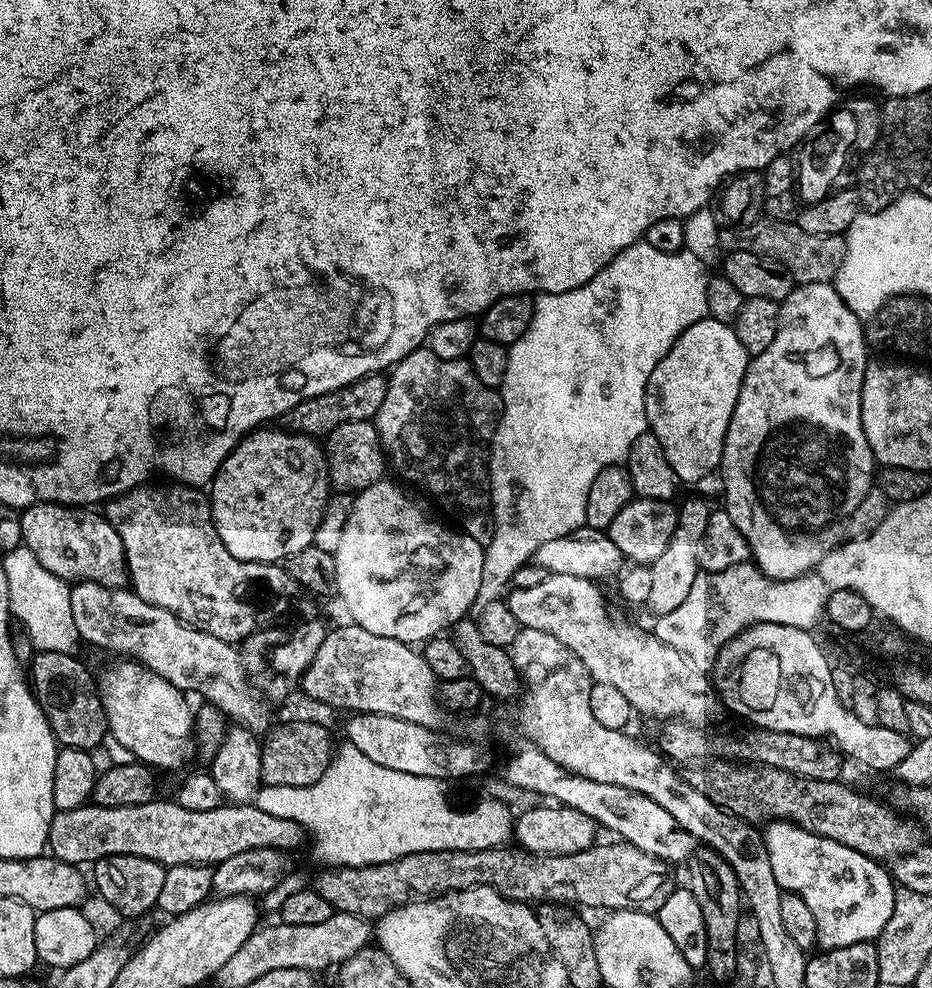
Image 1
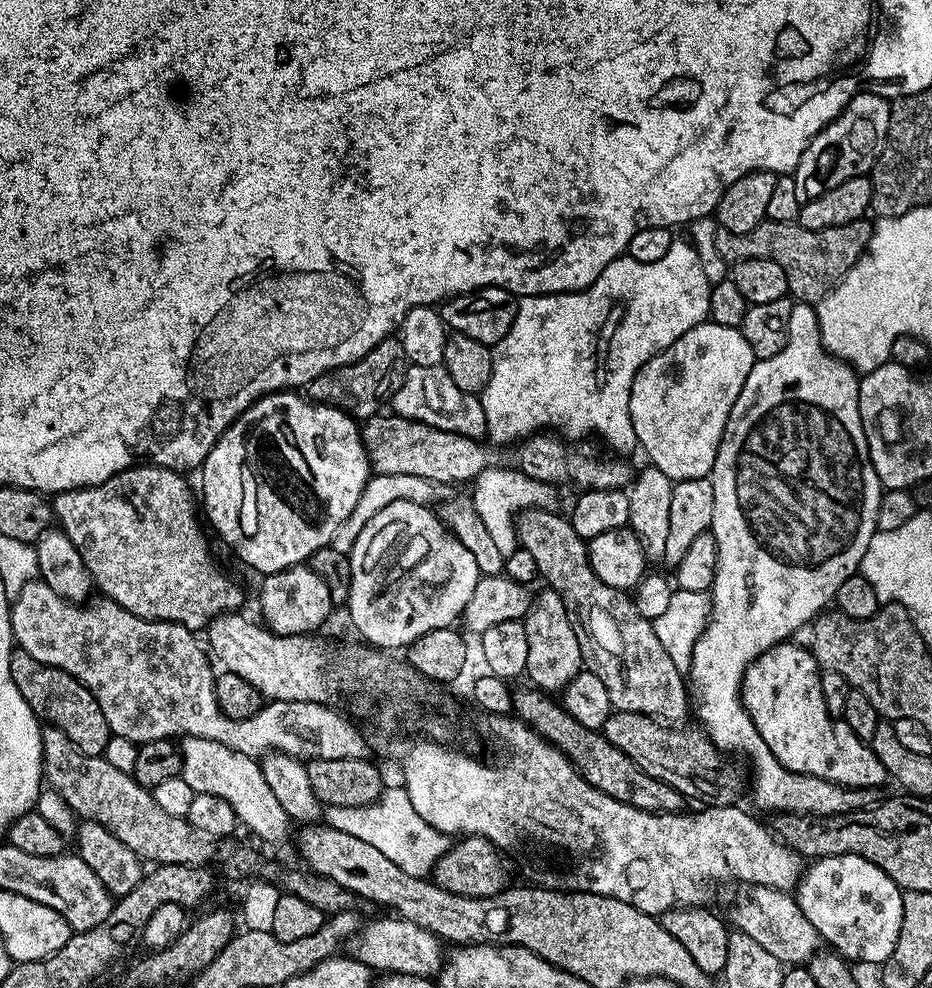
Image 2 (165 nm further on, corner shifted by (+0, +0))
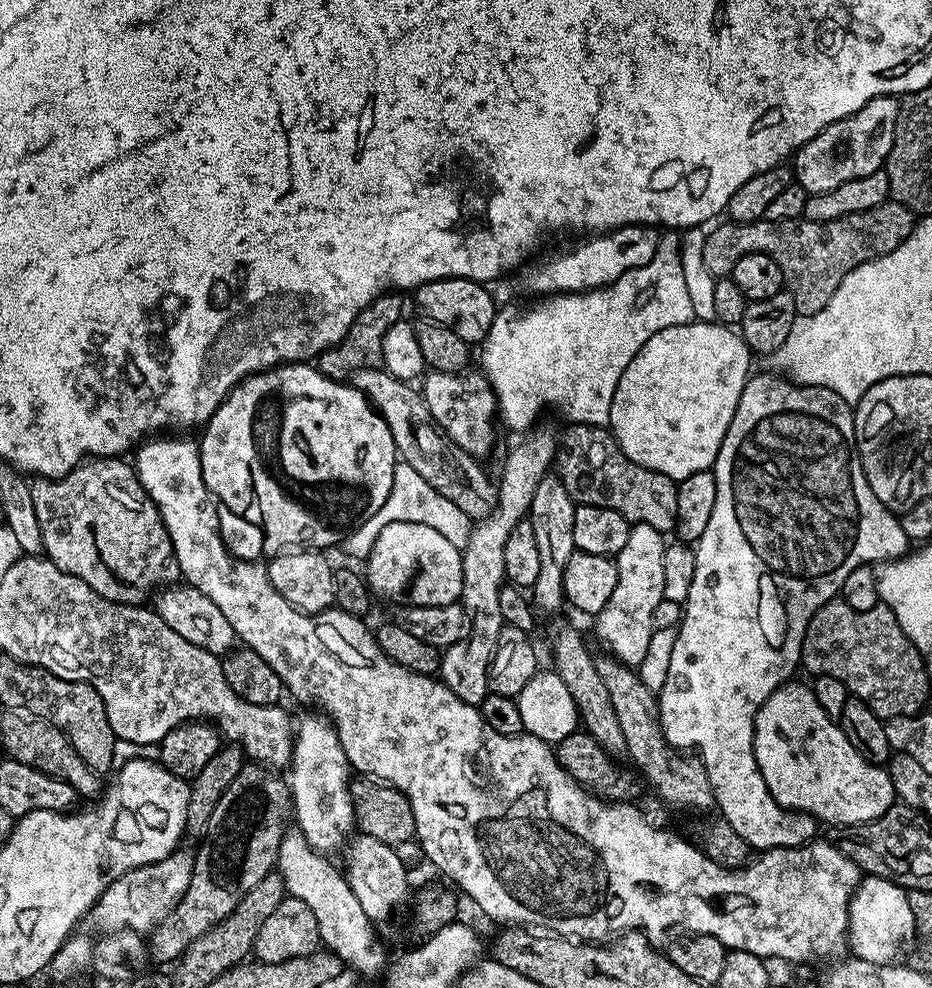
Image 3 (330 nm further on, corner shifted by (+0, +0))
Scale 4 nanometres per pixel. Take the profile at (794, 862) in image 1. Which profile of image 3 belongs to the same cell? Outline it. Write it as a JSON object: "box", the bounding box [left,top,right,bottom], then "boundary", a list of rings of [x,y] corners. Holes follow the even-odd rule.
{"box":[848,875,916,966],"boundary":[[[865,875],[848,901],[848,938],[857,960],[882,966],[905,963],[916,942],[914,910],[910,910],[908,892],[889,880]]]}

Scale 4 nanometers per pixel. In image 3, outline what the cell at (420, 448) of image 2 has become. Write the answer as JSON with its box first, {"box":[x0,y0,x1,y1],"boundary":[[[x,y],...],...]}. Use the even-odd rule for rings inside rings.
{"box":[554,423,678,534],"boundary":[[[573,423],[567,427],[558,436],[554,472],[577,505],[606,506],[610,510],[618,510],[629,525],[654,526],[654,530],[665,534],[675,529],[678,518],[677,481],[666,474],[658,474],[658,470],[630,462],[607,427]]]}

